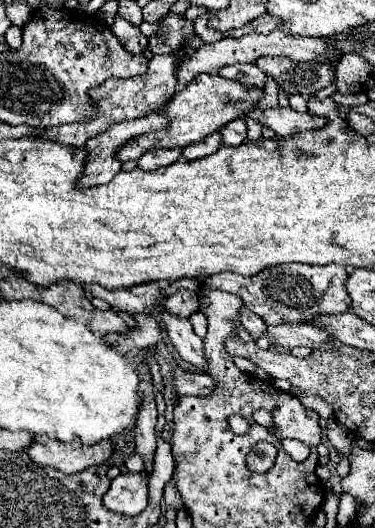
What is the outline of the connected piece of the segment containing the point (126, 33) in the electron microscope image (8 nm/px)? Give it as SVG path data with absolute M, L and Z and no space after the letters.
M116 16L112 32L116 34L116 38L124 46L124 50L128 50L130 54L144 54L144 50L148 48L148 38L140 32L140 28L132 26L130 22L126 22L120 16Z

